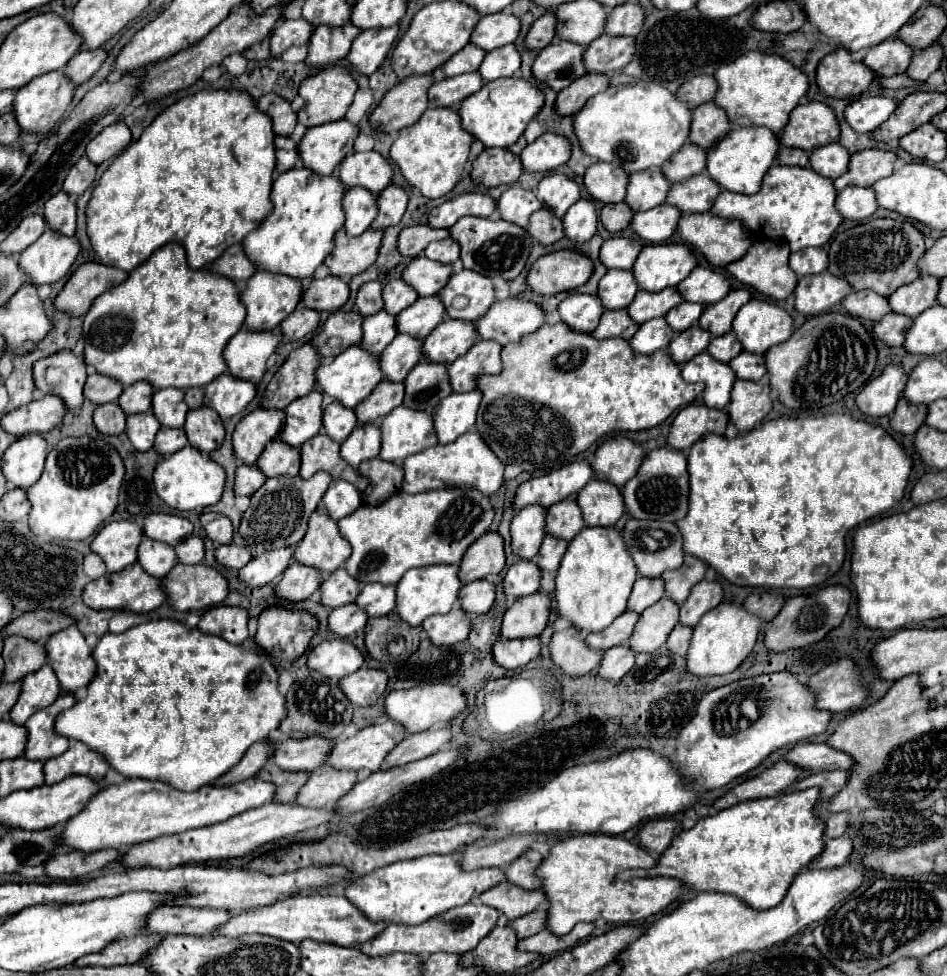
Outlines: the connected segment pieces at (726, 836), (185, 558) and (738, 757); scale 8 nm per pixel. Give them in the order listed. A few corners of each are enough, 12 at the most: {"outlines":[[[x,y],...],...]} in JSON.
{"outlines":[[[819,790],[721,810],[643,874],[781,904],[825,848]],[[189,536],[173,546],[179,564],[203,560],[203,540]],[[791,672],[701,698],[671,758],[699,790],[823,734]]]}

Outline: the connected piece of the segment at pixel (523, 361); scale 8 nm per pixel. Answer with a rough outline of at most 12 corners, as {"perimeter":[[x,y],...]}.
{"perimeter":[[563,322],[477,376],[475,430],[549,472],[691,404],[663,350]]}

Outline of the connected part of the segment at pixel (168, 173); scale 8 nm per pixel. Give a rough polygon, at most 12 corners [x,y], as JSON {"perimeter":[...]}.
{"perimeter":[[237,90],[165,108],[87,204],[101,264],[193,270],[271,210],[271,120]]}

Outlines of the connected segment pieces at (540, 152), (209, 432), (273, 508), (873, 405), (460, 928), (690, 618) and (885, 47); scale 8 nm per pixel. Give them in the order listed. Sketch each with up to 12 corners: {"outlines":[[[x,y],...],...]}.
{"outlines":[[[541,134],[521,152],[523,170],[551,172],[571,156],[567,138]],[[205,406],[187,412],[183,430],[203,454],[225,436],[221,418]],[[235,470],[251,496],[239,536],[253,554],[297,546],[329,488],[317,472],[269,478]],[[887,366],[857,396],[869,418],[895,410],[907,376]],[[469,902],[419,926],[389,924],[361,944],[367,956],[463,954],[499,912]],[[701,580],[679,606],[679,622],[693,628],[719,606],[719,582]],[[897,38],[873,46],[861,62],[877,76],[905,72],[913,50]]]}

